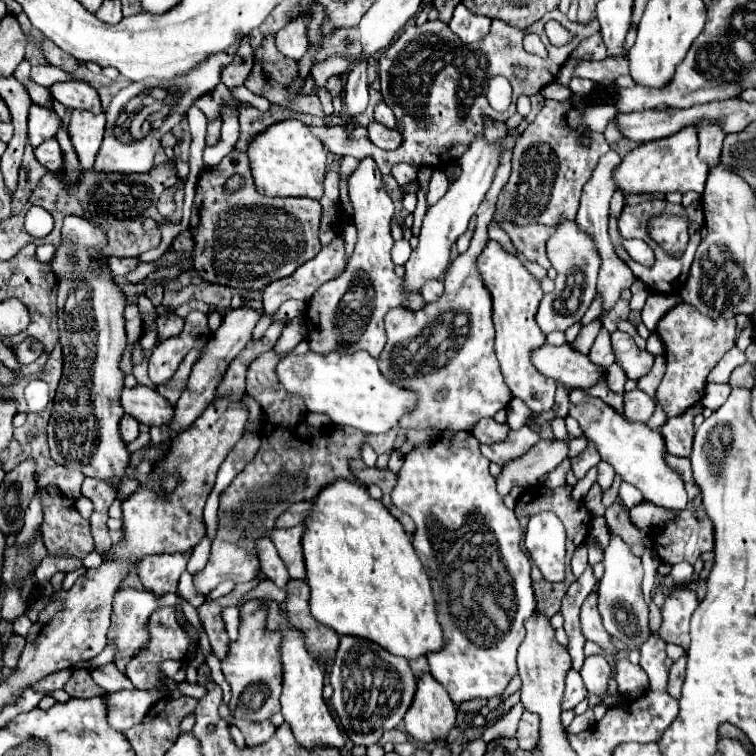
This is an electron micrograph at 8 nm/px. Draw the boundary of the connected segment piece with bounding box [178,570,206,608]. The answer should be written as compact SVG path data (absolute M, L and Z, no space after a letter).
M187 570L180 577L178 589L180 596L195 608L201 606L206 599L205 595L199 596L200 594L194 586L192 575Z

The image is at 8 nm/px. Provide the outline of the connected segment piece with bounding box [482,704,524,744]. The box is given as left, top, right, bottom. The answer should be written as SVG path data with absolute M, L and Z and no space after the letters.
M522 704L512 706L512 710L506 716L502 716L498 722L494 722L492 726L488 726L484 730L484 734L482 734L484 742L488 744L488 742L492 742L496 738L512 738L514 732L516 732L516 726L518 726L518 720L520 720L522 712L524 712Z

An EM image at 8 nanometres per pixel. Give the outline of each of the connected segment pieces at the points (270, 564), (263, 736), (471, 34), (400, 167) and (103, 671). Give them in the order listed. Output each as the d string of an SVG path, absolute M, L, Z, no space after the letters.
M262 538L258 540L258 548L260 548L260 566L262 566L262 574L266 578L270 578L278 588L284 588L286 582L288 582L288 572L286 572L286 566L284 562L280 560L272 540L268 538Z
M234 720L234 724L242 730L244 738L246 738L246 746L258 746L262 742L266 742L276 726L270 722L270 720L264 720L264 722L250 722L250 720Z
M458 4L448 26L464 44L472 44L482 40L488 34L490 22L492 22L490 18L472 14L464 4Z
M401 163L392 168L391 174L396 179L399 187L403 188L411 181L417 179L418 169L412 165Z
M106 664L96 670L92 670L92 678L98 686L102 686L106 692L118 692L118 690L134 690L130 680L116 668L116 664Z

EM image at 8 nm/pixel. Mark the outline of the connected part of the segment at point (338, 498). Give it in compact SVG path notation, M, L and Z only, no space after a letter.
M340 478L338 482L326 486L316 502L314 502L314 510L312 510L312 516L306 520L306 532L304 532L304 538L302 538L302 548L304 548L304 558L306 558L306 582L310 586L310 612L312 616L324 624L324 626L330 626L332 630L338 632L338 636L356 636L356 638L364 638L364 640L372 640L376 642L378 646L382 646L384 650L388 650L390 654L394 656L402 656L406 660L416 660L420 656L426 656L428 652L438 652L440 648L444 648L444 634L442 634L442 628L436 620L436 602L434 602L434 594L432 594L432 586L430 586L430 580L428 580L428 574L424 570L424 566L420 564L420 558L416 556L414 548L412 548L412 542L408 538L408 534L404 532L402 524L384 508L382 502L378 500L372 500L368 490L364 486L358 486L358 484L350 484L348 480Z

